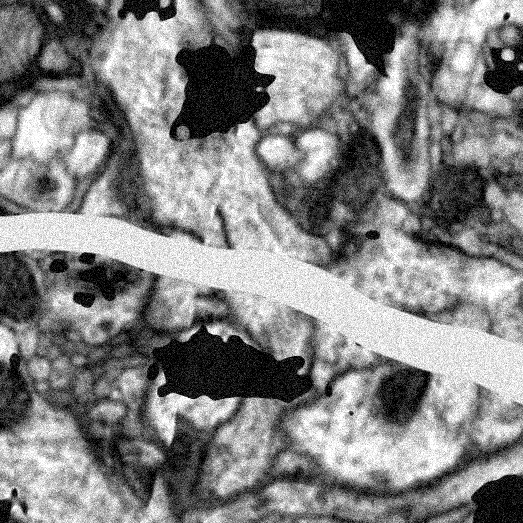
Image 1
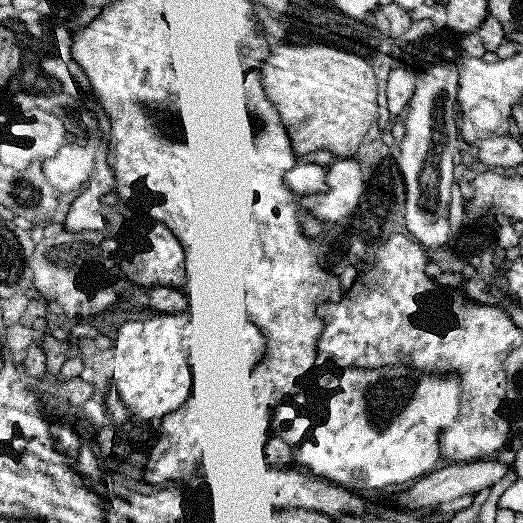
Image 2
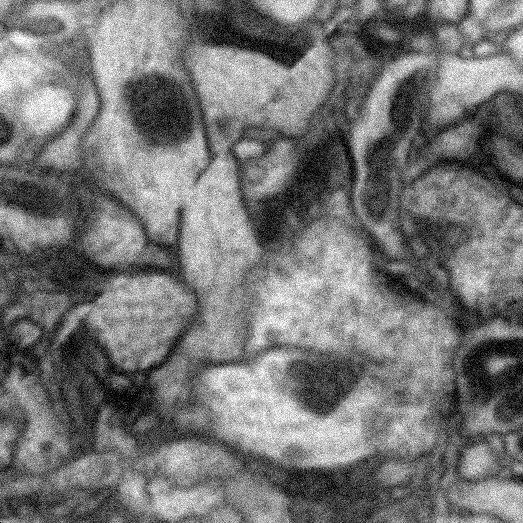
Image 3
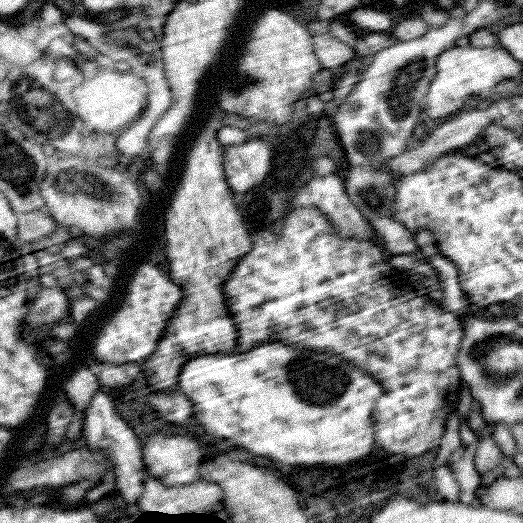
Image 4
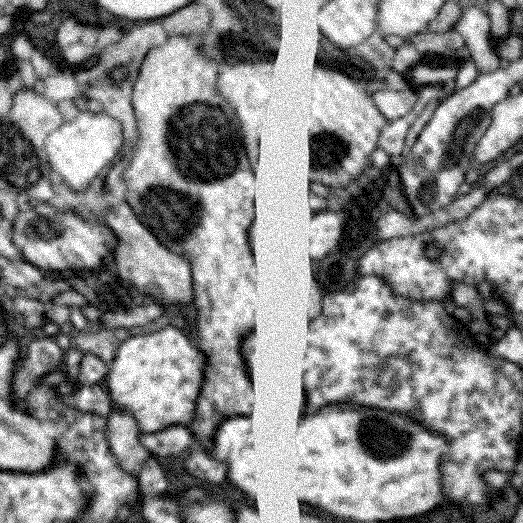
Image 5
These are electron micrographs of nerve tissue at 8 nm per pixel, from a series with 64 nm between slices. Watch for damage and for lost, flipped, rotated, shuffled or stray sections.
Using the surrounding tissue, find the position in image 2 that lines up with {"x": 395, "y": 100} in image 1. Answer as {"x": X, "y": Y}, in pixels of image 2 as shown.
{"x": 423, "y": 140}

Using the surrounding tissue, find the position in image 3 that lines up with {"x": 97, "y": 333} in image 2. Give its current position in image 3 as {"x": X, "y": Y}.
{"x": 50, "y": 276}

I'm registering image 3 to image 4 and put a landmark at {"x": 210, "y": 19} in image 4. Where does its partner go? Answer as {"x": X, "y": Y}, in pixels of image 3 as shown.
{"x": 137, "y": 26}

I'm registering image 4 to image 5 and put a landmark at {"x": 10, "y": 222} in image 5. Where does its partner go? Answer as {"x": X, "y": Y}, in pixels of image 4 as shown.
{"x": 29, "y": 171}

